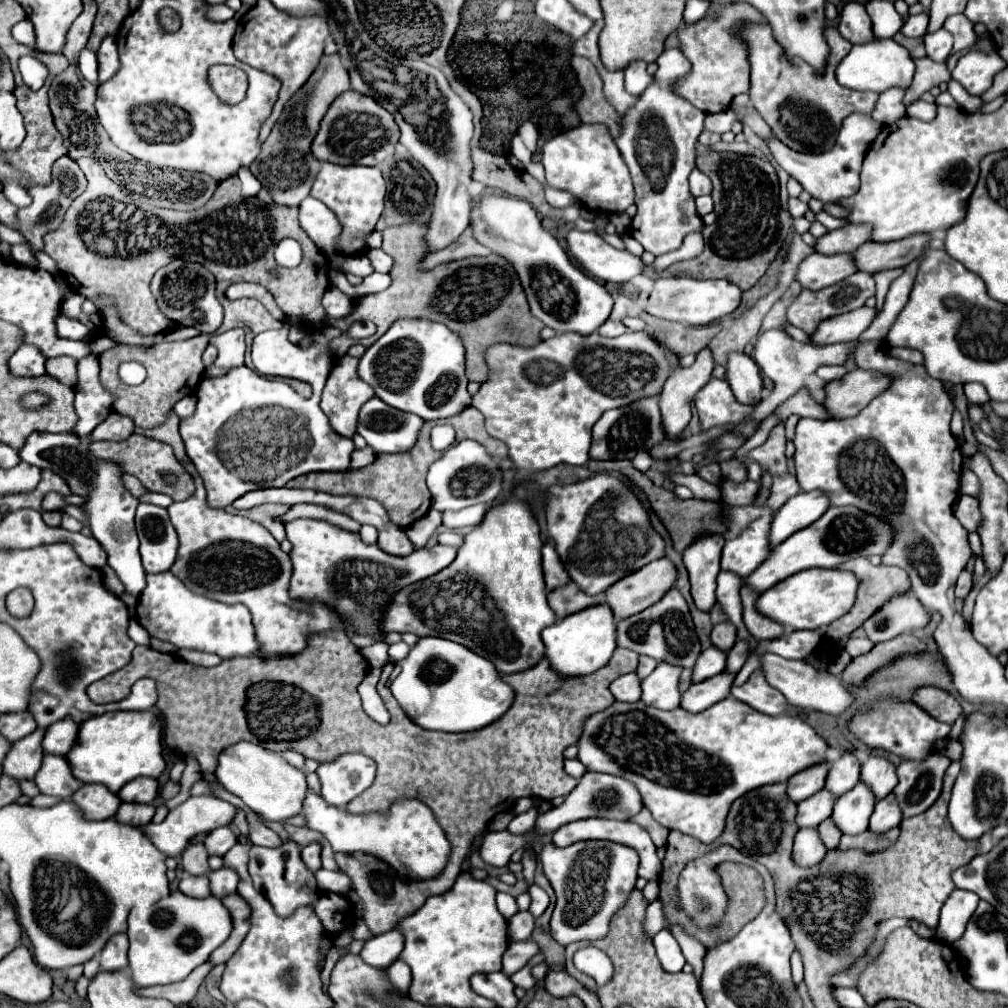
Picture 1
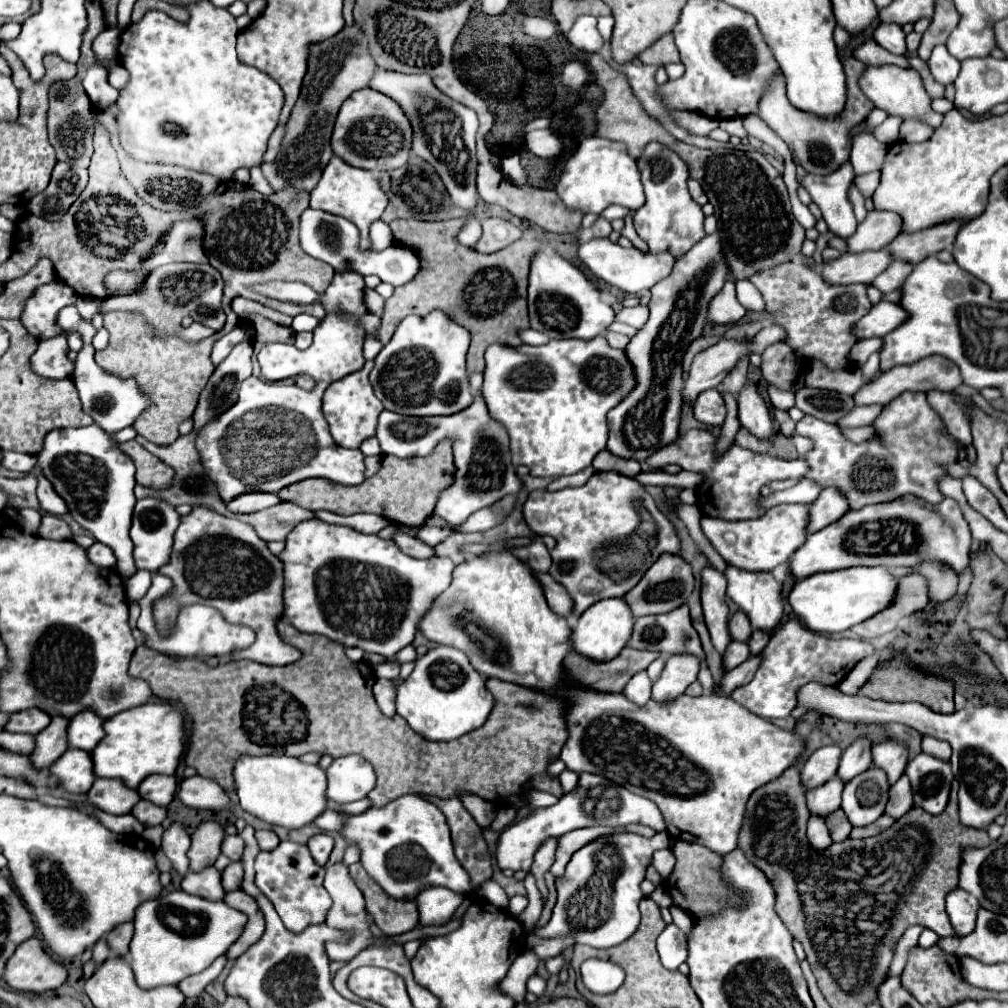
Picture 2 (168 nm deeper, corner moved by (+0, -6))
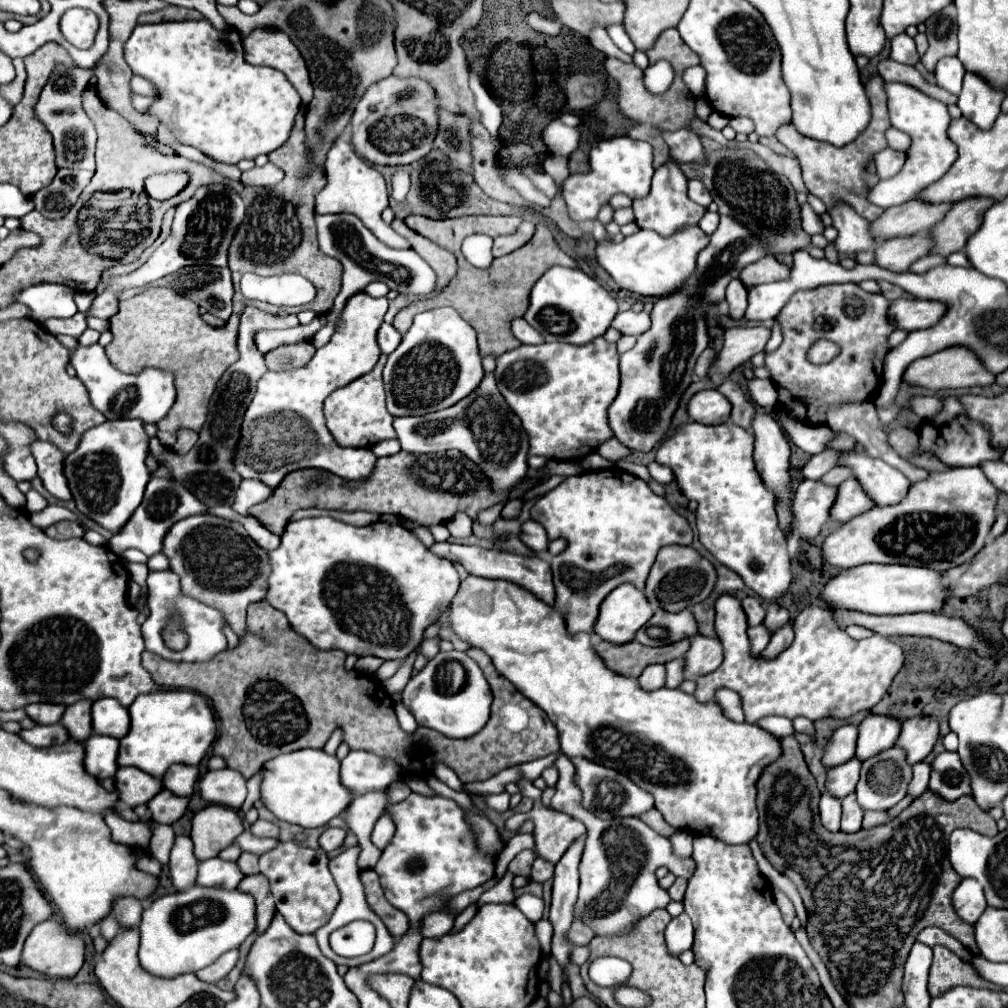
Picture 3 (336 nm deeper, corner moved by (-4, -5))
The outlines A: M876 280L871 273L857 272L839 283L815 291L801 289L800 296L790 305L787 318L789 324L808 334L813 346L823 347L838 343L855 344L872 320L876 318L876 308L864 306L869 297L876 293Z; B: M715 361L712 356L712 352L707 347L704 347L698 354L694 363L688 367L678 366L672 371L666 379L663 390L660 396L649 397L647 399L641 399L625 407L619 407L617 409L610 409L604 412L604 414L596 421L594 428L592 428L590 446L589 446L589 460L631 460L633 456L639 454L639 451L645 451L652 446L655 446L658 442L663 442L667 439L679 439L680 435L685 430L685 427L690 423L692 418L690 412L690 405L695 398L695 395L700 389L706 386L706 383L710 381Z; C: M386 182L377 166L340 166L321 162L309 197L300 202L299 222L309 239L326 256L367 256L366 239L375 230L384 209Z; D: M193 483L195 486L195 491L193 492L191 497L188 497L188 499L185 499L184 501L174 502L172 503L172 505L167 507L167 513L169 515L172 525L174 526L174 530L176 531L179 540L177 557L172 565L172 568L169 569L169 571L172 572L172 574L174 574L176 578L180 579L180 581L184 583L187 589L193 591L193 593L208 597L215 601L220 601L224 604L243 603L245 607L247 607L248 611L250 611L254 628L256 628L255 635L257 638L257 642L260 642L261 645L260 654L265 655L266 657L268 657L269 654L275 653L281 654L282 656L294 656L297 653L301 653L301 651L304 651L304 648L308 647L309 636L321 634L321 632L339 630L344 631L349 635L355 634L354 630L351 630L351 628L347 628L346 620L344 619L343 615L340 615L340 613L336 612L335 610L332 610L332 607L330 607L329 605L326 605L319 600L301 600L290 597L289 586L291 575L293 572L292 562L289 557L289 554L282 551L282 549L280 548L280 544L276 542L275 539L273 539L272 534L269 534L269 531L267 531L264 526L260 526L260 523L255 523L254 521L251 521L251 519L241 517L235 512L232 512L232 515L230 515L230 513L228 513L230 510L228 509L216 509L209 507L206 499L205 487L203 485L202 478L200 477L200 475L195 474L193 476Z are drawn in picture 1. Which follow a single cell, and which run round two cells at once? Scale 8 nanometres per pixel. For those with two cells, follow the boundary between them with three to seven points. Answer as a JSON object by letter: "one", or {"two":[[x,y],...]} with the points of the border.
{"A":{"two":[[863,306],[824,318],[808,334]]},"B":{"two":[[659,396],[657,404],[660,424],[665,437]]},"C":{"two":[[309,196],[314,196],[320,200],[338,220],[340,230],[334,244],[337,253]]},"D":"one"}

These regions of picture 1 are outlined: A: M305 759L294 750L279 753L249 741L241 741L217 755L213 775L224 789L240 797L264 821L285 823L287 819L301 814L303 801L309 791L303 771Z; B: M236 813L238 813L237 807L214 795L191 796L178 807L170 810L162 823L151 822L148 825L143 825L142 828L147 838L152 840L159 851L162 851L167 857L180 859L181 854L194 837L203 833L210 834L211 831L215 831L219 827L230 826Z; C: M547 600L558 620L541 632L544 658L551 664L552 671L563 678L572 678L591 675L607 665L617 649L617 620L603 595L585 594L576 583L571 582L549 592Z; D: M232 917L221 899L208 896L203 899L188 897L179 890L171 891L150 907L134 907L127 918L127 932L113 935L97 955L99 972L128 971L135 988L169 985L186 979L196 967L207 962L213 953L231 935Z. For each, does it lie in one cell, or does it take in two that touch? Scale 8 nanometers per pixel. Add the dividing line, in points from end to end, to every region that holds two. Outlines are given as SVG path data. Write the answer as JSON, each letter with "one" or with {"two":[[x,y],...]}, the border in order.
{"A":{"two":[[280,753],[287,762],[302,770]]},"B":"one","C":{"two":[[604,601],[568,614],[558,621]]},"D":{"two":[[127,932],[128,948],[126,956],[128,970]]}}

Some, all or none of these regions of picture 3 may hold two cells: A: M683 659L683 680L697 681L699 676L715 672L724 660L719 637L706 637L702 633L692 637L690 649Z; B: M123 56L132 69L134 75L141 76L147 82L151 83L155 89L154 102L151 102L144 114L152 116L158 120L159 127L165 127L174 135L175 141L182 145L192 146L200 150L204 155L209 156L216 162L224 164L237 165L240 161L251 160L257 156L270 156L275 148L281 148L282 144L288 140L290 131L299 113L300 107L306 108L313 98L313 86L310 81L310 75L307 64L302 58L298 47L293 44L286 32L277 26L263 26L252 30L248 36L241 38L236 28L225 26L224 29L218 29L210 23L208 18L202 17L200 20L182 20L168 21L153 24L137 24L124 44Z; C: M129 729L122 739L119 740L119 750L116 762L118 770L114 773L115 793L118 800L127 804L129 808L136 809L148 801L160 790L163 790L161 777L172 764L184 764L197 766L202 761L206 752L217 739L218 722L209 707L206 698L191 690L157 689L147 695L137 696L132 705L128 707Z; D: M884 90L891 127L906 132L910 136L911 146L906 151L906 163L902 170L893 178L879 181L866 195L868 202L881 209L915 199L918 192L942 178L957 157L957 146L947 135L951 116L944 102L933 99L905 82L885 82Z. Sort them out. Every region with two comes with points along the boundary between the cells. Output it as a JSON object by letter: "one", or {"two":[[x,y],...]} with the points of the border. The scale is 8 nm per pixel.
{"A":"one","B":{"two":[[241,38],[242,56],[254,65],[264,65],[279,69],[299,96],[301,106]]},"C":{"two":[[119,767],[132,765],[160,779]]},"D":"one"}

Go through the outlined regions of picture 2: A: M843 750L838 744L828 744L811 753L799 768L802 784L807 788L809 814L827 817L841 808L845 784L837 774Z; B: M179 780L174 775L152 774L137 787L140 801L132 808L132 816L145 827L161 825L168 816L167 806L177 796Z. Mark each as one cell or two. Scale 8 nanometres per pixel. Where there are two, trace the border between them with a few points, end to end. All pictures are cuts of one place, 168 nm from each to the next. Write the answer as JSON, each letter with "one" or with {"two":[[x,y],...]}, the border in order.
{"A":{"two":[[836,774],[822,784],[807,790]]},"B":{"two":[[141,799],[144,798],[153,803],[166,806]]}}

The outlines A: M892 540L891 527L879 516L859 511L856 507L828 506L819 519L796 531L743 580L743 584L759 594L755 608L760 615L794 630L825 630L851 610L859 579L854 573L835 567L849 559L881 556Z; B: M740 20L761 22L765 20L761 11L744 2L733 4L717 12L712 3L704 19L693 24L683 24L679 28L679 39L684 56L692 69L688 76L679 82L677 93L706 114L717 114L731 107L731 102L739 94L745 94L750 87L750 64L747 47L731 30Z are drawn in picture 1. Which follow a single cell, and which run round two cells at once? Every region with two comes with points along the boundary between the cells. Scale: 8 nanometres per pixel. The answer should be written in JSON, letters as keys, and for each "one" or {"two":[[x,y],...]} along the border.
{"A":{"two":[[834,568],[813,567],[800,570],[759,594]]},"B":"one"}

